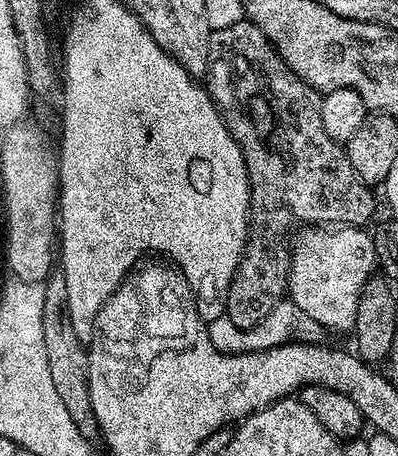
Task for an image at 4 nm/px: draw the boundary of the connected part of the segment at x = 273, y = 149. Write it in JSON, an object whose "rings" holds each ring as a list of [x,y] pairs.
{"rings":[[[244,20],[237,24],[229,24],[229,28],[211,31],[209,68],[205,75],[205,85],[208,94],[214,100],[216,108],[223,118],[223,123],[229,128],[233,140],[237,140],[241,152],[245,156],[247,175],[251,185],[251,216],[247,223],[247,243],[243,249],[243,259],[239,261],[239,267],[233,276],[231,287],[227,293],[225,314],[226,317],[233,320],[233,324],[237,324],[237,328],[253,328],[258,322],[265,320],[265,316],[269,316],[269,312],[273,312],[276,304],[288,293],[287,276],[291,272],[291,251],[289,249],[289,238],[287,242],[287,233],[291,229],[294,231],[300,224],[310,224],[315,228],[327,228],[332,224],[366,227],[368,225],[366,222],[375,214],[375,198],[371,195],[374,193],[369,189],[367,183],[361,181],[357,176],[353,164],[349,164],[344,147],[340,143],[335,142],[333,136],[329,136],[329,132],[325,132],[325,124],[321,124],[321,104],[323,99],[320,91],[313,89],[309,84],[305,84],[305,80],[301,80],[301,76],[297,76],[289,68],[289,64],[285,64],[285,60],[281,60],[281,56],[275,51],[274,44],[267,39],[265,32],[261,32],[261,28],[257,28],[253,23]]]}

